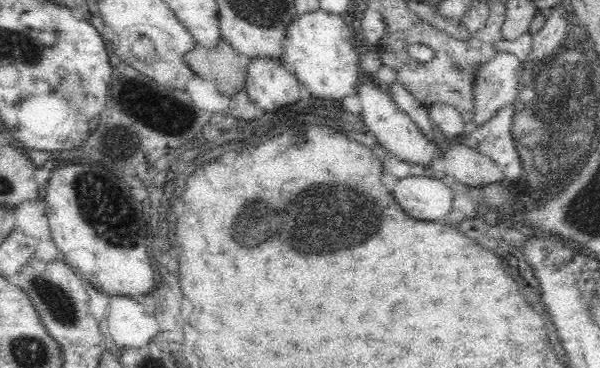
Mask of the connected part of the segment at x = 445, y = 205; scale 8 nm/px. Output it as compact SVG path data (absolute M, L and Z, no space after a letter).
M441 176L399 179L392 193L405 213L421 221L447 219L453 206L453 191L443 183Z

